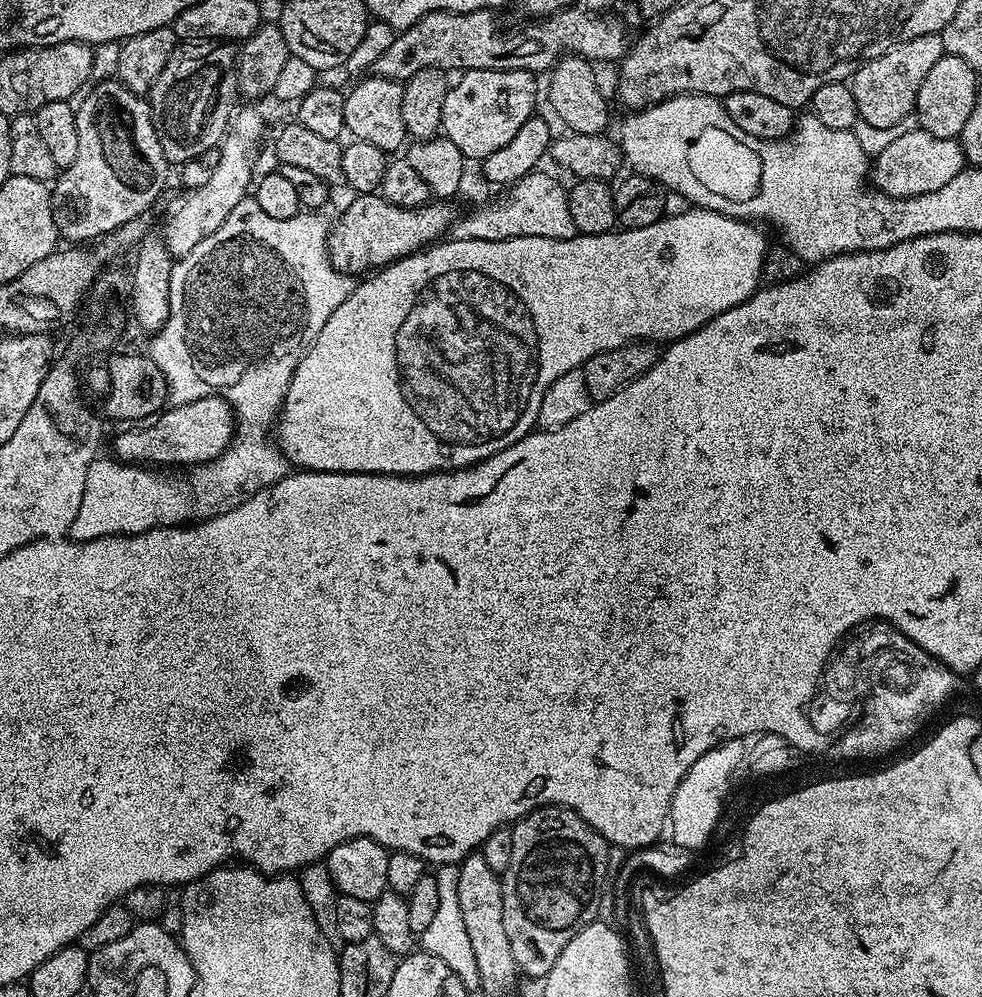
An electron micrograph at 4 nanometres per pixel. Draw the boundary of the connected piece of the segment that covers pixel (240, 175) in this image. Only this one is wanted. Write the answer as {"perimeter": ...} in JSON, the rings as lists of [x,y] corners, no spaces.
{"perimeter":[[[256,106],[241,107],[235,113],[230,125],[230,131],[219,145],[220,157],[218,166],[214,166],[213,176],[203,186],[191,189],[188,197],[176,208],[176,213],[168,220],[168,225],[162,231],[162,243],[173,257],[179,258],[190,254],[202,238],[210,238],[226,218],[230,218],[230,210],[238,206],[250,192],[254,184],[252,176],[252,155],[256,152],[256,143],[264,132],[264,116]]]}

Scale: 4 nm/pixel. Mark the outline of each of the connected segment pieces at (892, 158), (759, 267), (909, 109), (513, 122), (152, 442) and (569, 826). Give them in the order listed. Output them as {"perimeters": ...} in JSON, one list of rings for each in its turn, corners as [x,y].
{"perimeters":[[[[913,126],[909,132],[899,132],[874,156],[874,163],[870,168],[870,184],[875,191],[904,200],[907,196],[940,192],[942,186],[953,183],[965,171],[966,161],[959,139],[934,138],[934,134],[925,132],[919,126]]],[[[688,206],[685,209],[685,212],[676,212],[673,216],[665,214],[661,216],[658,222],[654,222],[650,226],[613,230],[603,232],[597,236],[582,236],[577,234],[571,236],[569,240],[530,238],[529,236],[510,238],[509,240],[453,240],[448,238],[443,242],[437,242],[419,252],[413,252],[410,256],[404,256],[402,259],[380,268],[375,274],[364,278],[369,278],[369,280],[364,280],[361,284],[359,281],[353,287],[351,294],[346,298],[346,302],[342,302],[342,306],[338,306],[338,310],[334,310],[334,314],[330,314],[326,326],[322,326],[322,330],[318,334],[318,338],[308,347],[308,351],[305,352],[304,357],[298,362],[298,366],[292,375],[290,386],[284,395],[284,404],[280,407],[278,419],[274,425],[274,439],[280,445],[280,450],[288,460],[289,465],[309,472],[365,472],[366,474],[390,474],[391,476],[425,476],[431,472],[453,472],[459,468],[468,468],[472,464],[482,462],[486,458],[490,458],[494,454],[506,450],[511,444],[518,442],[522,437],[527,436],[529,432],[533,431],[537,427],[538,410],[542,406],[542,398],[546,394],[546,390],[555,380],[562,378],[562,374],[566,374],[575,368],[580,368],[587,360],[594,358],[598,354],[609,352],[615,348],[623,348],[624,345],[633,342],[661,342],[660,340],[671,342],[681,340],[689,336],[694,330],[706,326],[706,322],[710,322],[718,314],[722,314],[726,310],[730,310],[734,306],[746,302],[756,293],[756,289],[761,287],[764,262],[768,257],[770,249],[770,241],[768,242],[767,238],[764,237],[763,230],[760,229],[763,227],[757,226],[755,223],[747,220],[740,220],[736,216],[727,216],[721,212],[715,212],[709,208]]],[[[926,34],[895,44],[890,50],[886,50],[886,54],[867,60],[850,77],[854,102],[858,102],[860,120],[872,128],[895,129],[900,126],[895,124],[900,124],[907,116],[913,115],[918,90],[926,79],[926,74],[930,74],[934,62],[938,62],[938,58],[945,54],[940,35]]],[[[470,68],[463,73],[460,81],[453,83],[442,106],[440,126],[469,161],[482,162],[494,150],[502,150],[514,134],[537,111],[536,80],[531,72],[522,70],[486,70]]],[[[207,396],[194,402],[167,407],[143,426],[125,428],[128,429],[118,433],[112,444],[116,451],[113,452],[115,459],[136,466],[195,466],[213,460],[228,449],[234,431],[234,413],[231,404],[224,397]]],[[[549,804],[547,808],[536,808],[511,825],[514,850],[510,866],[502,873],[502,923],[506,926],[506,938],[514,953],[514,962],[521,973],[543,978],[558,962],[562,950],[586,927],[597,923],[600,899],[604,896],[604,880],[609,879],[607,840],[598,830],[588,825],[580,815],[569,808]]]]}

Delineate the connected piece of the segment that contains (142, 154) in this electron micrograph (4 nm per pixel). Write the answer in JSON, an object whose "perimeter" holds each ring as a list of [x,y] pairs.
{"perimeter":[[[115,78],[93,83],[87,89],[82,106],[76,109],[76,121],[78,155],[54,181],[51,189],[52,213],[61,241],[92,242],[88,240],[96,240],[99,236],[107,237],[118,230],[118,226],[149,211],[147,208],[159,198],[160,191],[168,180],[170,162],[162,150],[162,142],[158,142],[158,134],[152,121],[151,103],[145,97],[134,94]]]}

